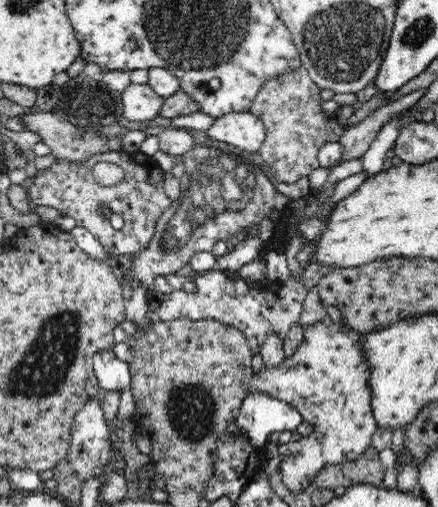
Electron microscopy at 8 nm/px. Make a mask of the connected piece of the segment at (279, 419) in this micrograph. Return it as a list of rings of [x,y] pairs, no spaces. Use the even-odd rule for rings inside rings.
[[[248,392],[236,424],[252,448],[261,448],[270,433],[292,431],[302,421],[300,413],[290,404],[264,392]]]

